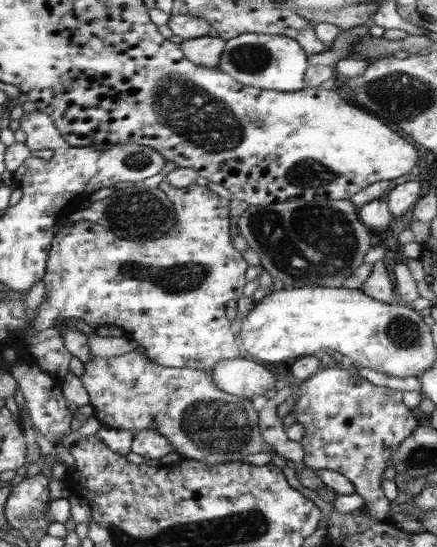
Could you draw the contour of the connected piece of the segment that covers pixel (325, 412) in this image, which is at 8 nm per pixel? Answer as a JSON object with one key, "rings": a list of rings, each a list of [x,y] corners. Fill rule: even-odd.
{"rings":[[[349,364],[336,367],[320,368],[306,380],[297,382],[295,387],[299,400],[291,411],[297,415],[296,423],[305,428],[304,438],[300,441],[305,455],[301,464],[312,469],[328,469],[338,471],[353,483],[355,492],[364,499],[362,509],[373,519],[385,520],[390,517],[391,500],[382,491],[383,472],[398,445],[405,441],[418,426],[418,419],[402,400],[403,392],[381,387],[363,379],[357,374],[349,373]]]}

